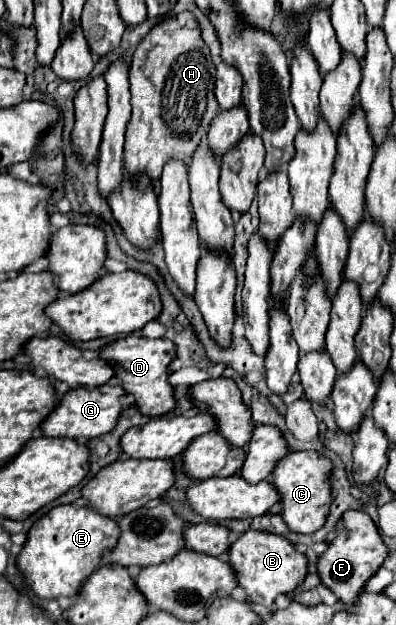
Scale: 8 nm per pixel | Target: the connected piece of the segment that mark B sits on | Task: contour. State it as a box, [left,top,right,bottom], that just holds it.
[228,531,306,607]

